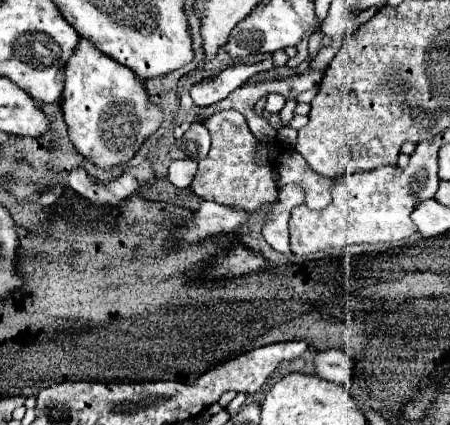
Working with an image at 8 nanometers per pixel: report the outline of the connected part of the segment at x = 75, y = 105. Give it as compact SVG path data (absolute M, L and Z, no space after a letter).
M90 40L78 42L66 68L64 84L64 120L76 150L102 168L128 162L144 140L162 124L164 114L148 100L142 80L126 66L104 56Z

